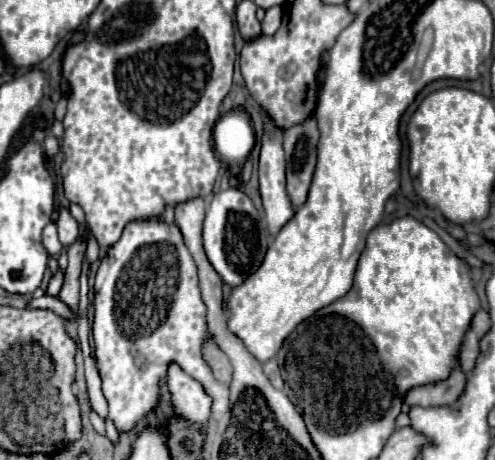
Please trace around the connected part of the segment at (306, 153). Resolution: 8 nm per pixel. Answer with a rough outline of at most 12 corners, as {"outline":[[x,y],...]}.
{"outline":[[315,116],[283,130],[287,192],[307,200],[317,162]]}

